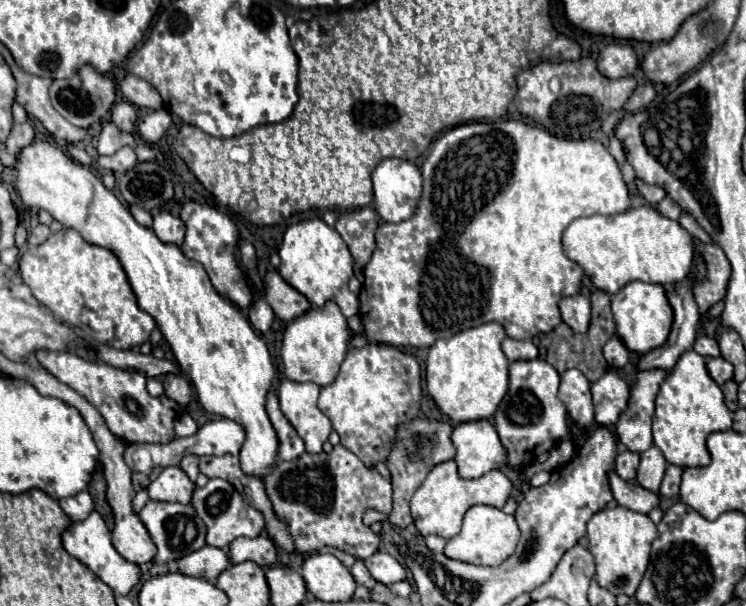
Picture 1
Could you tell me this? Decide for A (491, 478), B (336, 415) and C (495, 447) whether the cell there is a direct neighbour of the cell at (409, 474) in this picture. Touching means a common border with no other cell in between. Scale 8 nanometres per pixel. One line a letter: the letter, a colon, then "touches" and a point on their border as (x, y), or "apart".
A: touches (421, 484)
B: touches (395, 434)
C: touches (452, 442)

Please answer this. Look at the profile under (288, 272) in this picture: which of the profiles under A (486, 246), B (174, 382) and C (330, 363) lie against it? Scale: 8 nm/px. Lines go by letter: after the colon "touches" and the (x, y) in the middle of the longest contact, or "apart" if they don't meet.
A: touches (358, 305)
B: apart
C: touches (332, 301)

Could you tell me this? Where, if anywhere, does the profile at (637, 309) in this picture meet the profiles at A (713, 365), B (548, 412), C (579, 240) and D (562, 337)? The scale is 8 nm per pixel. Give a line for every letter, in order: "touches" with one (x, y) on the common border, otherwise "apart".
A: apart
B: apart
C: touches (642, 281)
D: touches (612, 316)

